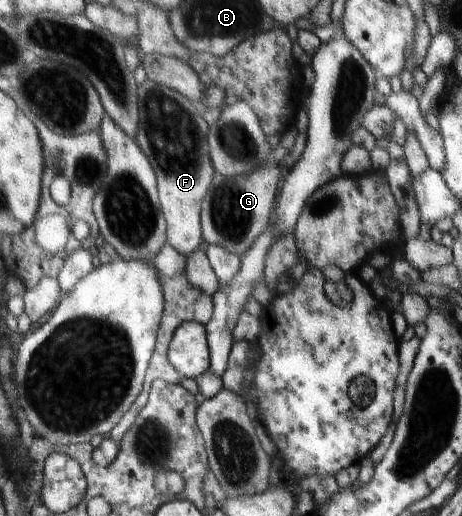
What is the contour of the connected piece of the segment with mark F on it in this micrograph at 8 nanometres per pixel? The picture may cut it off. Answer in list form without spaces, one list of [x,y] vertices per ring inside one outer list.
[[[147,78],[138,86],[139,125],[136,141],[152,165],[158,185],[161,213],[166,221],[166,238],[187,257],[204,241],[202,201],[215,173],[208,150],[207,123],[199,111],[177,90]]]

